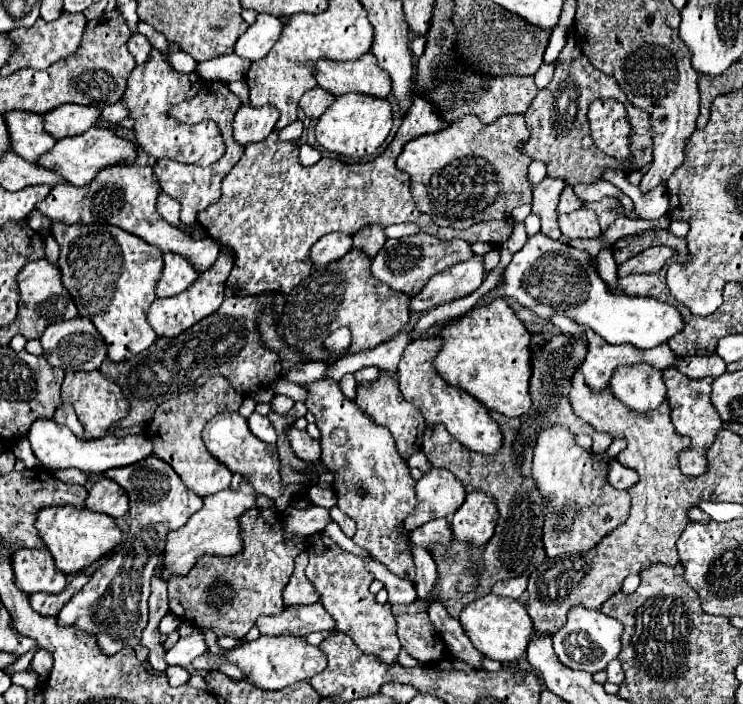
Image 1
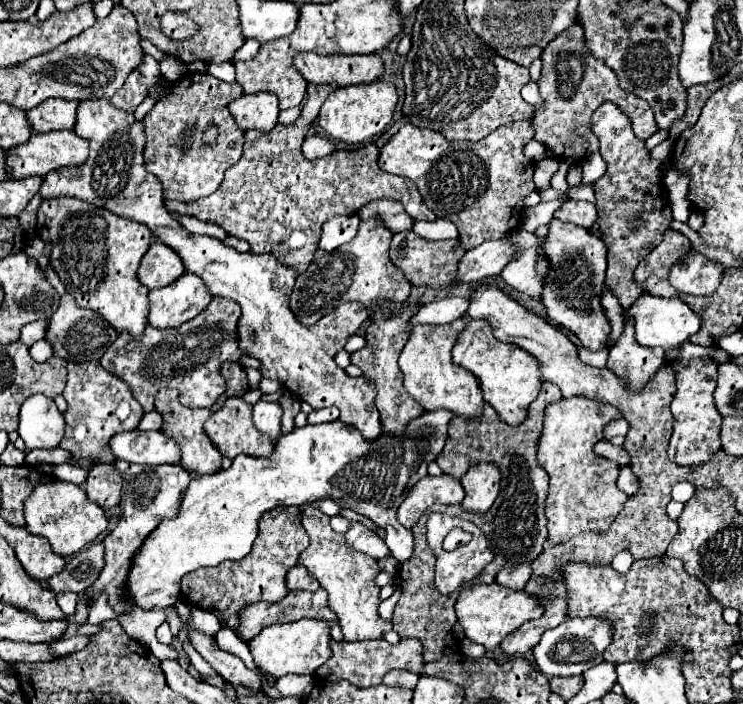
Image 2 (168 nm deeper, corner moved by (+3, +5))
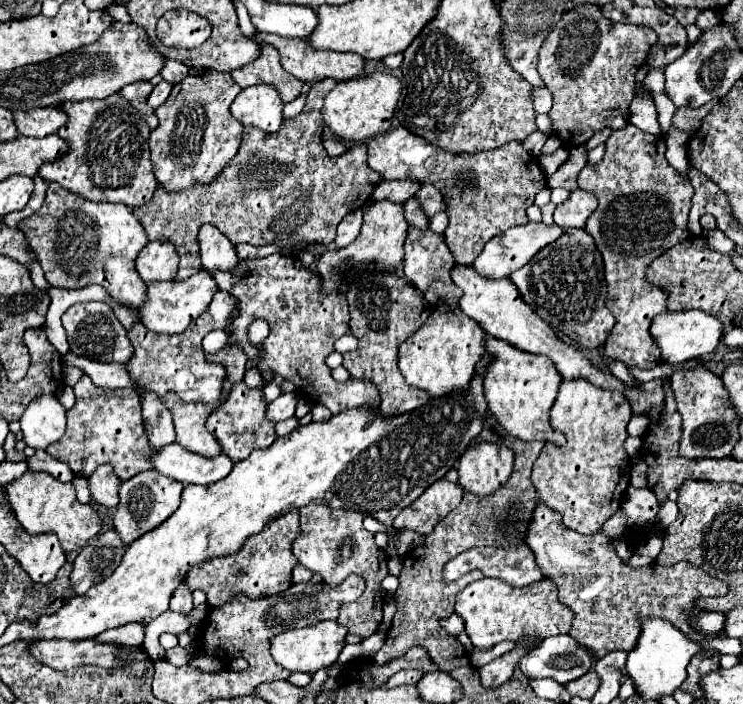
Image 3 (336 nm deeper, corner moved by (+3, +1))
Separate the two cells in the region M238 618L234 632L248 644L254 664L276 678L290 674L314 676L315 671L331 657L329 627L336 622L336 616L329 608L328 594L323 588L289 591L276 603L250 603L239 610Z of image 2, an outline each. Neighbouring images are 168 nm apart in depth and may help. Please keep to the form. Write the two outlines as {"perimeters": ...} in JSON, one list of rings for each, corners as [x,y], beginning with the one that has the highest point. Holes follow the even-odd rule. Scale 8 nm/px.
{"perimeters":[[[[319,588],[317,591],[289,591],[284,599],[276,603],[269,603],[266,601],[250,603],[250,605],[245,605],[239,610],[238,618],[238,626],[235,628],[234,632],[237,633],[237,637],[246,644],[249,644],[253,638],[257,637],[263,628],[267,628],[270,625],[294,623],[294,621],[306,618],[324,620],[330,623],[336,622],[335,613],[329,608],[328,594],[323,588]]],[[[307,618],[294,623],[270,625],[250,641],[248,649],[256,667],[276,678],[290,674],[314,676],[315,671],[324,665],[332,654],[330,625],[328,621]]]]}

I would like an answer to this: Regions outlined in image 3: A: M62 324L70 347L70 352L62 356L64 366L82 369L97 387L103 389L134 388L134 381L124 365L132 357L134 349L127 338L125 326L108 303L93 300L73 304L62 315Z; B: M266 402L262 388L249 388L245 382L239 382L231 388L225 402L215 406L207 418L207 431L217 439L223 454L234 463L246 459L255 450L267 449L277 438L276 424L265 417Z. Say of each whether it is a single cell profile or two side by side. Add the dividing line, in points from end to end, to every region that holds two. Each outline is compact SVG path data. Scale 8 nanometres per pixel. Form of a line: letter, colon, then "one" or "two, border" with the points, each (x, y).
A: two, border (69, 352), (101, 362), (118, 362), (123, 364)
B: one

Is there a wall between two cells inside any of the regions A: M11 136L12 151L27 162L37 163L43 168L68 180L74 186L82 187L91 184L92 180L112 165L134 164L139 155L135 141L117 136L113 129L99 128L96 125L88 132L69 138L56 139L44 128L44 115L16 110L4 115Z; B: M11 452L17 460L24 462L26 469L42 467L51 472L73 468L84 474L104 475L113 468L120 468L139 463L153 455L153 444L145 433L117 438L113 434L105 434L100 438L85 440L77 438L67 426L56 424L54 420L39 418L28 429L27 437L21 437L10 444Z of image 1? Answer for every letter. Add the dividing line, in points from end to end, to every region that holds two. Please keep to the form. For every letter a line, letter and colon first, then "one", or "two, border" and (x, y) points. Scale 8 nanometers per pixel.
A: two, border (58, 139), (37, 160), (37, 163)
B: two, border (27, 437), (30, 449), (39, 466)

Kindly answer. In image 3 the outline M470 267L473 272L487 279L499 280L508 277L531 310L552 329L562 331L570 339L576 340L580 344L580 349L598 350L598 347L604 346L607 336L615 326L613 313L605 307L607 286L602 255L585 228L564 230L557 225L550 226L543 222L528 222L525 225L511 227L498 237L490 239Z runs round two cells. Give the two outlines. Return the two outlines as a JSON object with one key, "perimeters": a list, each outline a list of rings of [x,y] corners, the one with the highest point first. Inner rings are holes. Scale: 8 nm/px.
{"perimeters":[[[[528,222],[525,225],[511,227],[511,229],[504,231],[498,237],[490,239],[470,267],[473,272],[477,272],[487,279],[499,280],[505,277],[509,278],[509,274],[512,274],[512,271],[527,265],[537,252],[541,251],[549,243],[559,239],[559,236],[563,233],[564,228],[554,224],[550,226],[543,222]]],[[[569,228],[559,236],[559,239],[549,243],[537,252],[527,265],[512,271],[509,280],[517,287],[523,301],[531,307],[543,321],[554,330],[562,331],[570,339],[576,340],[580,349],[598,350],[604,346],[607,336],[615,326],[613,313],[605,307],[607,286],[604,278],[604,263],[601,252],[597,250],[595,241],[585,231],[585,228]]]]}

